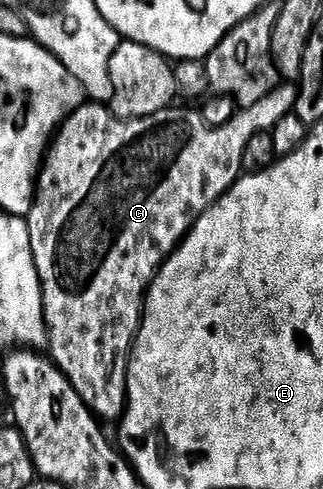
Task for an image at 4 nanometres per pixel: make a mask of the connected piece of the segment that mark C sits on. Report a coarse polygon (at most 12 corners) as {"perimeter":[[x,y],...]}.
{"perimeter":[[90,101],[25,216],[49,358],[126,412],[146,292],[291,114]]}

